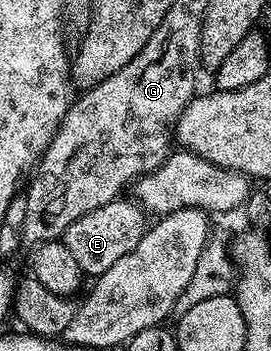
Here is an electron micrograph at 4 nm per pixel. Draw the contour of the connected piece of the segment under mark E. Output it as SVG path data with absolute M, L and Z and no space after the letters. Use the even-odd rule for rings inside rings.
M115 200L104 204L104 208L96 208L96 212L88 212L88 216L80 216L76 224L68 224L66 231L62 233L60 241L72 252L76 264L80 264L83 275L97 276L108 272L120 256L128 256L136 244L148 229L147 215L137 201L122 202ZM146 217L146 218L145 218Z

